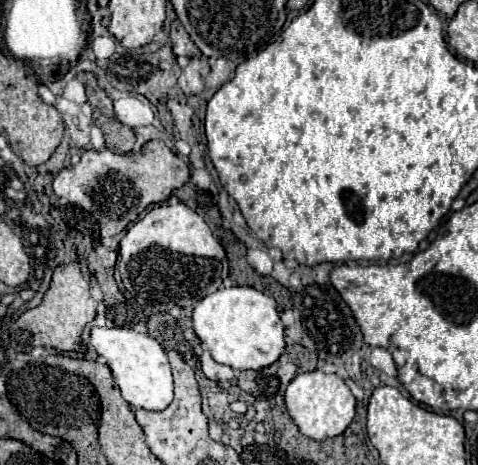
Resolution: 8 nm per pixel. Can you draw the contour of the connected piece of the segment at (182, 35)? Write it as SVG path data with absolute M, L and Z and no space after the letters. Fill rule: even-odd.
M176 18L172 22L172 28L170 28L170 40L172 40L172 46L174 46L174 54L176 56L194 56L198 52L198 48L194 46L194 42L190 40L190 36L186 34L184 26L180 24L180 20Z

